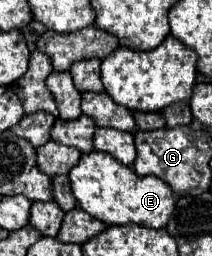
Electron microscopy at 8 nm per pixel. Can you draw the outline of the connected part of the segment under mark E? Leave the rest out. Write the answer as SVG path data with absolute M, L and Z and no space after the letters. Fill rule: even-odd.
M82 153L80 163L68 173L72 195L78 205L90 213L94 219L100 219L106 225L126 225L136 223L152 229L166 227L168 217L174 209L172 189L158 177L140 177L132 167L122 165L108 153Z

